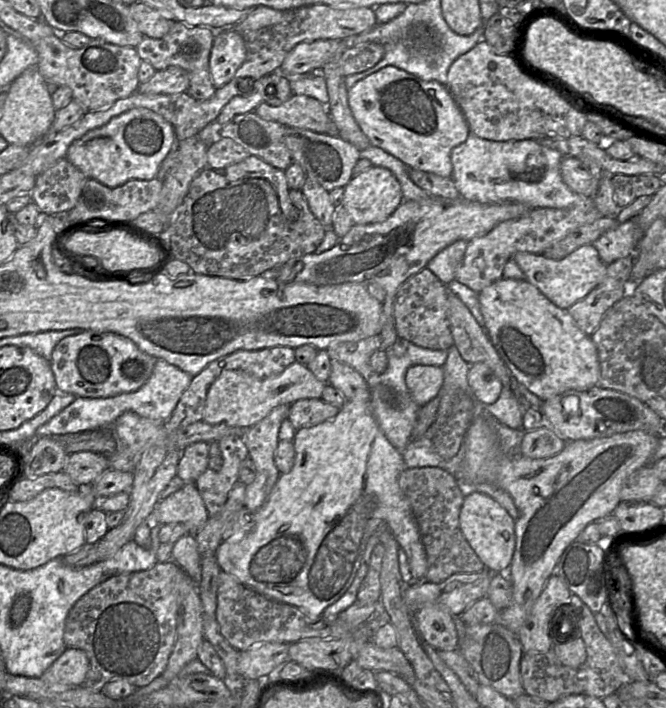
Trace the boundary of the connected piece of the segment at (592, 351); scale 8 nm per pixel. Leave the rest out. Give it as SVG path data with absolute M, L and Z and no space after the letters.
M501 278L479 292L484 328L511 375L542 401L569 390L586 391L599 385L601 369L596 345L565 309L551 302L525 280Z

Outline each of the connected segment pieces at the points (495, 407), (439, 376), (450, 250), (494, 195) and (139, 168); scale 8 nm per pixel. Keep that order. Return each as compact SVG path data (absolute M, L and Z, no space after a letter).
M505 387L495 403L481 405L501 424L512 429L522 429L523 414L530 408L522 403L511 389Z
M413 365L406 372L407 387L412 398L420 407L437 396L443 382L443 366Z
M458 240L441 250L427 264L430 269L445 285L455 280L456 269L462 262L467 249L468 241Z
M470 132L467 140L451 151L452 179L462 198L483 204L518 202L529 209L564 209L589 204L591 198L574 192L564 183L560 172L562 158L559 151L542 146L535 140L492 141Z
M143 107L133 108L113 117L105 125L88 131L68 148L66 159L87 179L94 179L115 188L129 180L151 180L161 163L176 145L176 136L169 122Z

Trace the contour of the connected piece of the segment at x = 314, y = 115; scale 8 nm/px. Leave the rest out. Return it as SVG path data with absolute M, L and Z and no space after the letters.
M292 95L280 106L261 103L253 112L260 118L278 122L286 127L311 130L322 134L336 134L327 105L306 95Z

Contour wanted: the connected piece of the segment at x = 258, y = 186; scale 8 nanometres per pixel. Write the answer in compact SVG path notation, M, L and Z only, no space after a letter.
M205 167L193 178L182 203L173 212L164 235L173 256L186 262L191 267L191 272L231 279L250 279L289 260L314 253L325 236L327 228L310 210L302 190L290 189L289 198L297 211L296 220L285 217L279 196L266 179L229 180L222 171Z

